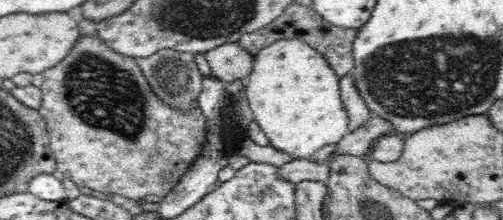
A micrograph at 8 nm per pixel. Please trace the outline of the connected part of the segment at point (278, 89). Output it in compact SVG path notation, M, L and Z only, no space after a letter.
M284 39L271 43L253 56L253 68L246 78L246 94L253 119L270 139L272 147L288 153L295 159L307 158L325 145L340 144L349 132L349 115L342 104L340 76L317 49L298 39Z

